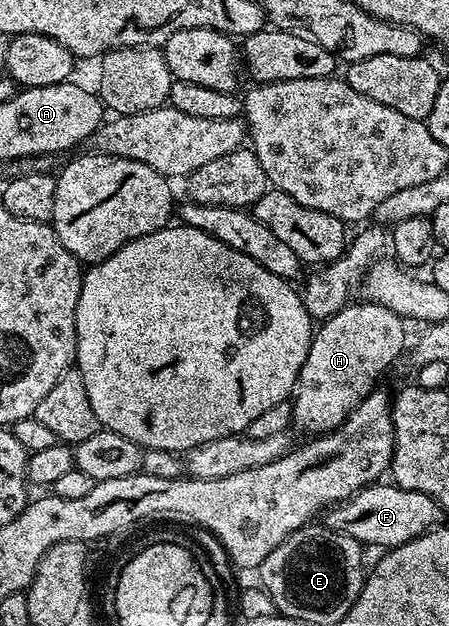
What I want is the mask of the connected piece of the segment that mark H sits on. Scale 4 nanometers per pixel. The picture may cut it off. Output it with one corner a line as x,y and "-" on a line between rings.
350,302
334,316
323,319
317,325
314,341
310,343
308,358
298,375
298,383
292,393
294,405
293,427
310,430
312,434
325,434
339,428
350,416
358,403
375,391
378,379
394,364
394,359
407,347
406,328
403,318
382,305
361,302

